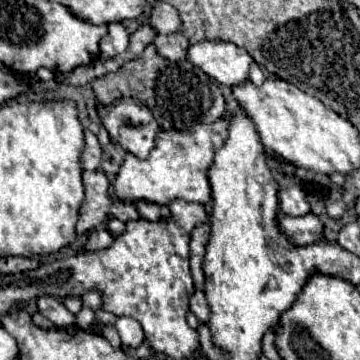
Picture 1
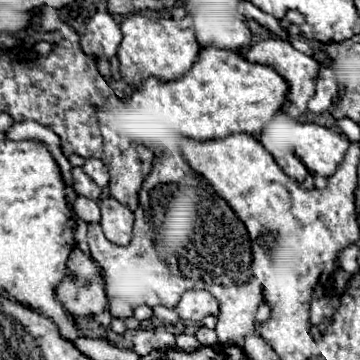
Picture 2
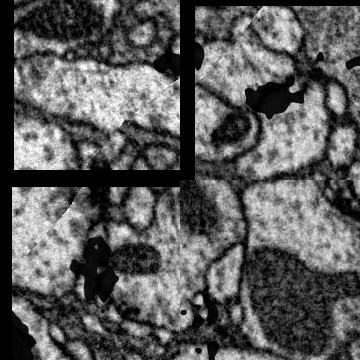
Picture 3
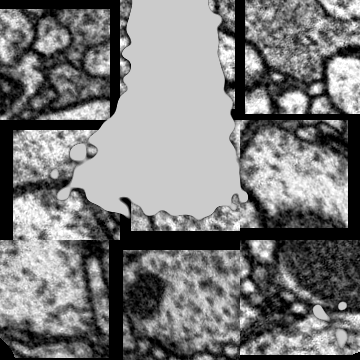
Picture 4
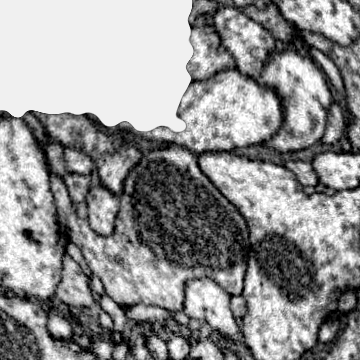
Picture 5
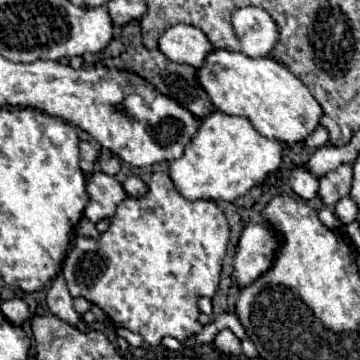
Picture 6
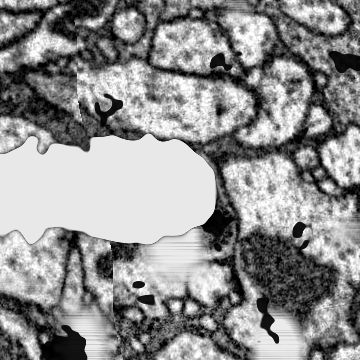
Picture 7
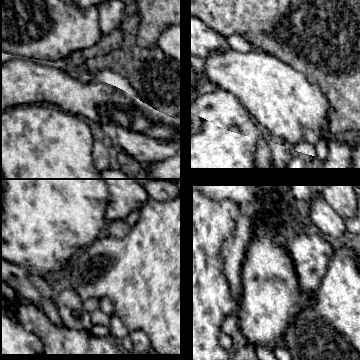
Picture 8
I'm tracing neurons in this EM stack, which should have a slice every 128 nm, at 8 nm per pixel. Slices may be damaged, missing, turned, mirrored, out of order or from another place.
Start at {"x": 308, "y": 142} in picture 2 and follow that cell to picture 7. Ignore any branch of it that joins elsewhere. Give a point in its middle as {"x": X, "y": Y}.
{"x": 350, "y": 158}

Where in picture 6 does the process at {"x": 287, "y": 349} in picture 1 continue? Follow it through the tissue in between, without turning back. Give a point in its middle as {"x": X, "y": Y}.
{"x": 311, "y": 316}

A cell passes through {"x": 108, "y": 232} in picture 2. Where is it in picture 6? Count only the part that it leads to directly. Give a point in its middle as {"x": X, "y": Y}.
{"x": 105, "y": 193}

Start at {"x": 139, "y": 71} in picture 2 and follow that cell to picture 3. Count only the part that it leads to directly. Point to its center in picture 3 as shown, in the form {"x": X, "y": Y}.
{"x": 235, "y": 62}

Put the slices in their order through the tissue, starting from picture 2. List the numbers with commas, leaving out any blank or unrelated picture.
2, 5, 7, 3, 4, 6, 8, 1

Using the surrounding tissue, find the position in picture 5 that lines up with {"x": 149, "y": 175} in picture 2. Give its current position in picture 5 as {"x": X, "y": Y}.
{"x": 137, "y": 159}

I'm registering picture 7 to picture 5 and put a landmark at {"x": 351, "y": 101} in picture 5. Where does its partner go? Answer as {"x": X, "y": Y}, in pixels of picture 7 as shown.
{"x": 341, "y": 82}

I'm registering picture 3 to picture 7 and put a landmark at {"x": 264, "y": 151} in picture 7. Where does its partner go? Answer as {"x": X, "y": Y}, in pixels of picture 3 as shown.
{"x": 295, "y": 164}

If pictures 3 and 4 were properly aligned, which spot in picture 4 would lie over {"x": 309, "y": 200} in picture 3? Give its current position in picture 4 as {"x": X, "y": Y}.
{"x": 280, "y": 141}

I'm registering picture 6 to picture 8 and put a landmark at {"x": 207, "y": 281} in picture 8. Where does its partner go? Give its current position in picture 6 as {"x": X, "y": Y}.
{"x": 182, "y": 270}

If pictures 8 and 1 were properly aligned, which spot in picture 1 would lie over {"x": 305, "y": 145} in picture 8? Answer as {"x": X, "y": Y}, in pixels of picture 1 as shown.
{"x": 317, "y": 161}

